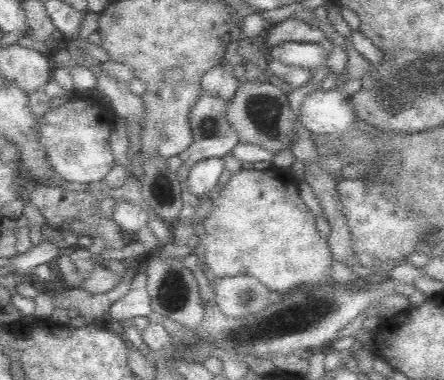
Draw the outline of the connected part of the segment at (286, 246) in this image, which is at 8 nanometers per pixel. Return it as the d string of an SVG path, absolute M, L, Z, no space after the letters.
M271 165L263 170L241 168L231 173L229 182L220 186L218 197L212 199L209 213L200 219L203 231L198 233L198 237L200 245L204 247L204 268L212 278L249 275L279 295L286 295L294 287L302 285L317 288L334 284L330 277L333 257L327 238L318 231L315 216L302 202L299 182L300 179L288 166L277 168Z

